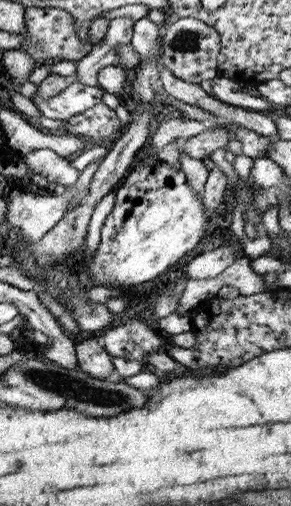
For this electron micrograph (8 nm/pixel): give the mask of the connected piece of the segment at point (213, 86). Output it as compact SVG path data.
M219 75L209 80L211 95L219 101L231 106L245 108L260 112L269 108L268 101L259 95L243 92L241 87L226 78Z

